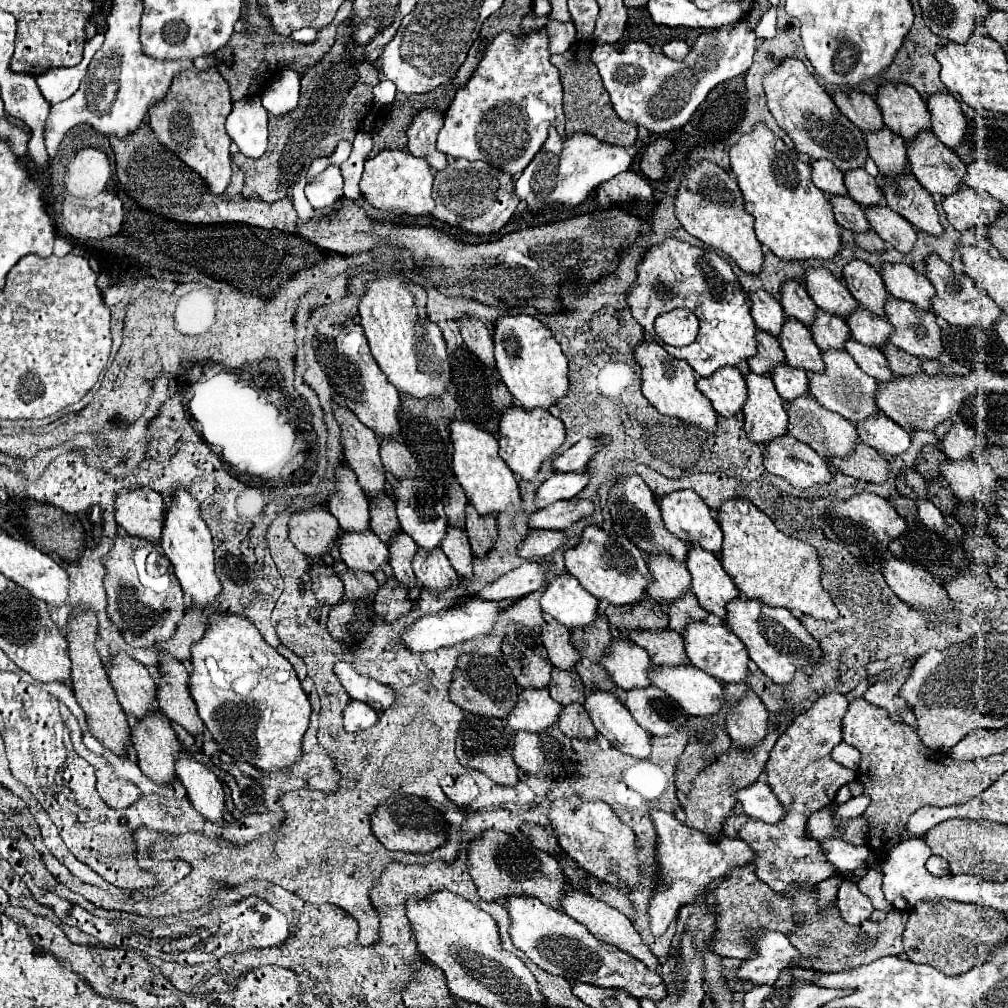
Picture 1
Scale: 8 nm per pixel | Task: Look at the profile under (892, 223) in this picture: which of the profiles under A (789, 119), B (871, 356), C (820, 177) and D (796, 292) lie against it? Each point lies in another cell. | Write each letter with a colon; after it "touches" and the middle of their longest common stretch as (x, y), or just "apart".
A: apart
B: apart
C: apart
D: apart

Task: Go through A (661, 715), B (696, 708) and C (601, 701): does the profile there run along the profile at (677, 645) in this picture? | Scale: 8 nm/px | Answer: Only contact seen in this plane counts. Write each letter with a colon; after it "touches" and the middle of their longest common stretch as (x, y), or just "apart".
A: apart
B: touches (671, 666)
C: apart

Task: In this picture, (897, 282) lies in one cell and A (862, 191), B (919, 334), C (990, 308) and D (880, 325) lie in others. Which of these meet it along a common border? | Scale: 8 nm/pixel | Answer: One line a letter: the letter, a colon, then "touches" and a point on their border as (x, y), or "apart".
A: apart
B: touches (911, 303)
C: touches (933, 287)
D: apart

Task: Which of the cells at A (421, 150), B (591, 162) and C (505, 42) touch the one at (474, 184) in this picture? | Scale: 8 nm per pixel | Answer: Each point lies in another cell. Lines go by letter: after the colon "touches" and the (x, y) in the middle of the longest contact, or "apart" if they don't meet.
A: touches (443, 168)
B: touches (515, 192)
C: touches (483, 161)

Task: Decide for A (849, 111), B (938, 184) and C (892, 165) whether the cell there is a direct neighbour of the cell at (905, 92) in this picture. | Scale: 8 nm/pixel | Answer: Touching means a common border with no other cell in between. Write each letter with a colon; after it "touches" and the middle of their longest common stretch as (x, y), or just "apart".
A: touches (880, 110)
B: touches (918, 135)
C: touches (895, 133)

